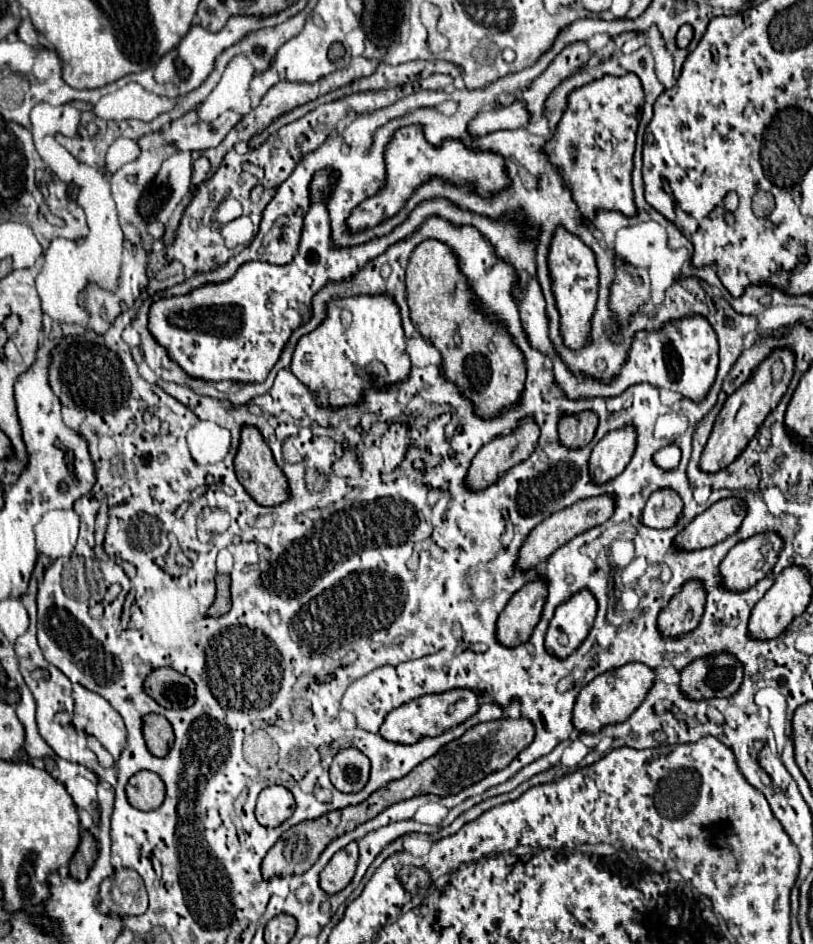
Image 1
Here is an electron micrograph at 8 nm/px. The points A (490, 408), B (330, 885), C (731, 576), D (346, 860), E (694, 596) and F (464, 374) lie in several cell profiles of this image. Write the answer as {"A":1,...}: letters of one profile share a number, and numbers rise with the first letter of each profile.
{"A":1,"B":2,"C":3,"D":2,"E":4,"F":1}

